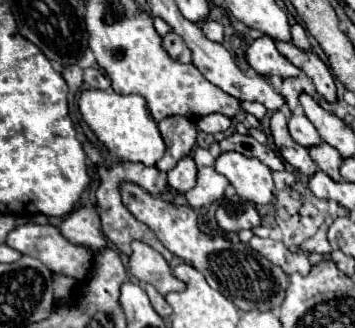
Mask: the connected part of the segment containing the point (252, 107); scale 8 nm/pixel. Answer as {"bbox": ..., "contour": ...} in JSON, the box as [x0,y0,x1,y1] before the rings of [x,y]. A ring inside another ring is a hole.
{"bbox":[240,101,267,120],"contour":[[[240,101],[240,108],[247,113],[254,115],[259,120],[262,120],[267,112],[266,107],[258,102]]]}

